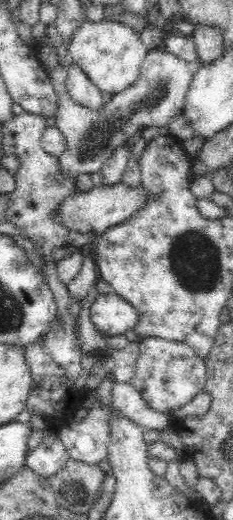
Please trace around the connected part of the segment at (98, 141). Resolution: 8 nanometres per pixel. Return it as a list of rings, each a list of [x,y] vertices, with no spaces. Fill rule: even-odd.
[[[160,48],[152,49],[142,61],[140,76],[122,92],[113,94],[108,102],[103,102],[99,109],[94,110],[78,104],[66,92],[65,82],[71,63],[58,63],[49,74],[54,91],[58,95],[55,125],[67,140],[67,147],[58,160],[60,169],[72,177],[82,173],[98,172],[118,146],[132,141],[145,128],[166,126],[174,116],[180,115],[194,74],[194,67],[186,60],[171,52],[162,52]]]

